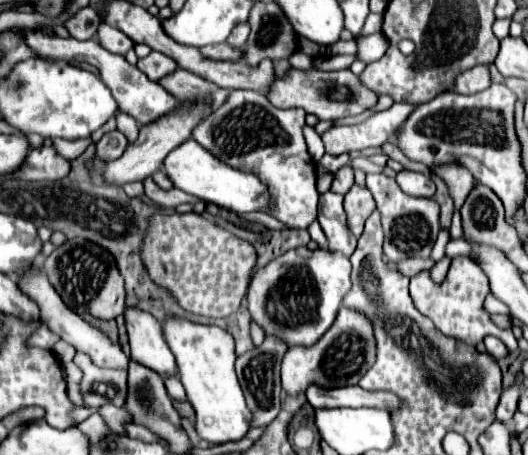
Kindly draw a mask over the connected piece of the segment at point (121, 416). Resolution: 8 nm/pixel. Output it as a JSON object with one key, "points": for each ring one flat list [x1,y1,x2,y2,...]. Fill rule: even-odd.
{"points":[[112,404,100,406,100,408,98,408,98,414,104,418,106,428,108,428,110,432,116,432,116,434,126,434,124,426,126,426,128,422,132,422,132,416,128,414,128,410,116,408,116,406,112,406]]}

